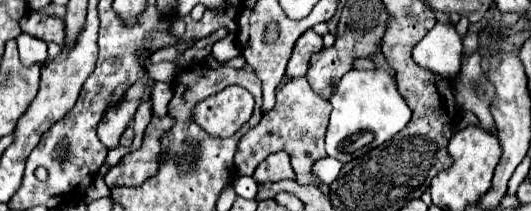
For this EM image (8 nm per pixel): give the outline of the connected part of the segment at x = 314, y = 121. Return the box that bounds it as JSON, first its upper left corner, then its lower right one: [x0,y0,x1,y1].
[235,78,331,188]

